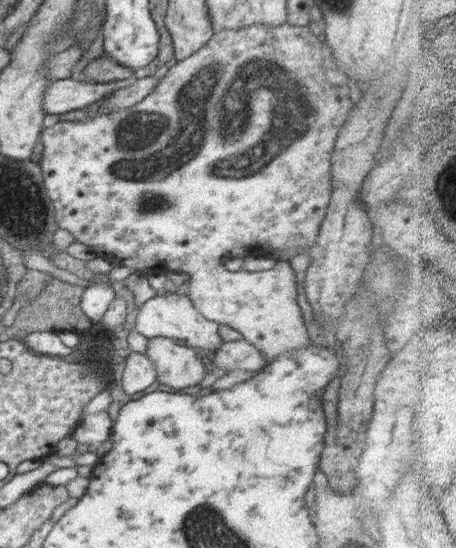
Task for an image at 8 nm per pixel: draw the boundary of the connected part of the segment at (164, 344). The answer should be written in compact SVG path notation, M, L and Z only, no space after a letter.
M166 337L148 338L146 356L155 364L161 385L191 387L198 385L208 371L208 364L189 345L178 345Z

